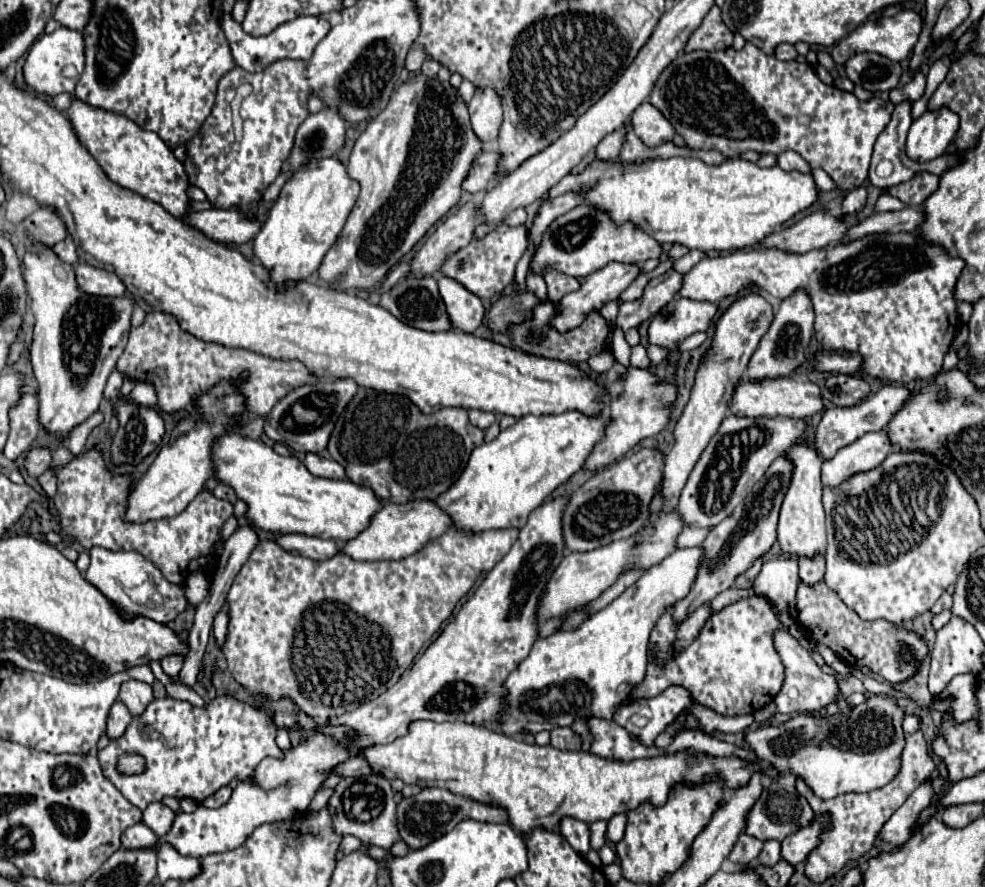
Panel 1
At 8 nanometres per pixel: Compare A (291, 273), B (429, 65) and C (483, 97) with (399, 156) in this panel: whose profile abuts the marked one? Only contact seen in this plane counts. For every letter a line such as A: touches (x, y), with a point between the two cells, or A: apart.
A: touches (346, 218)
B: touches (427, 78)
C: touches (472, 128)

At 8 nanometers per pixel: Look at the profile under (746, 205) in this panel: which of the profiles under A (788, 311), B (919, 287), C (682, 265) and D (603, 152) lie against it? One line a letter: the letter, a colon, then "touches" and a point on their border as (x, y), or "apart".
A: apart
B: touches (738, 249)
C: touches (698, 249)
D: touches (605, 160)

